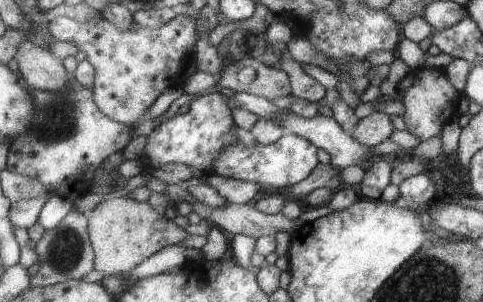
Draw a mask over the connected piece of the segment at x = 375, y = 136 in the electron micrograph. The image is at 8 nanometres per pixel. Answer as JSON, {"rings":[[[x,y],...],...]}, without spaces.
{"rings":[[[376,111],[361,119],[357,129],[352,134],[363,145],[374,148],[374,146],[382,144],[384,140],[388,140],[394,132],[396,132],[396,124],[394,124],[391,114]]]}

